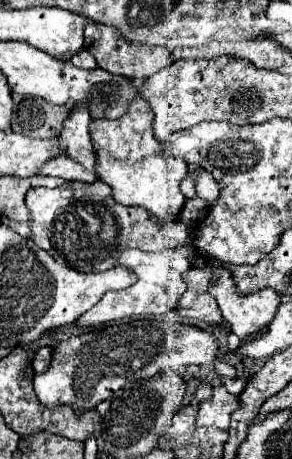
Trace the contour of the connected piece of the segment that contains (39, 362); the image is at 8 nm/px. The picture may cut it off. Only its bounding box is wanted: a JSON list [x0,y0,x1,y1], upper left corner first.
[32,348,53,373]

